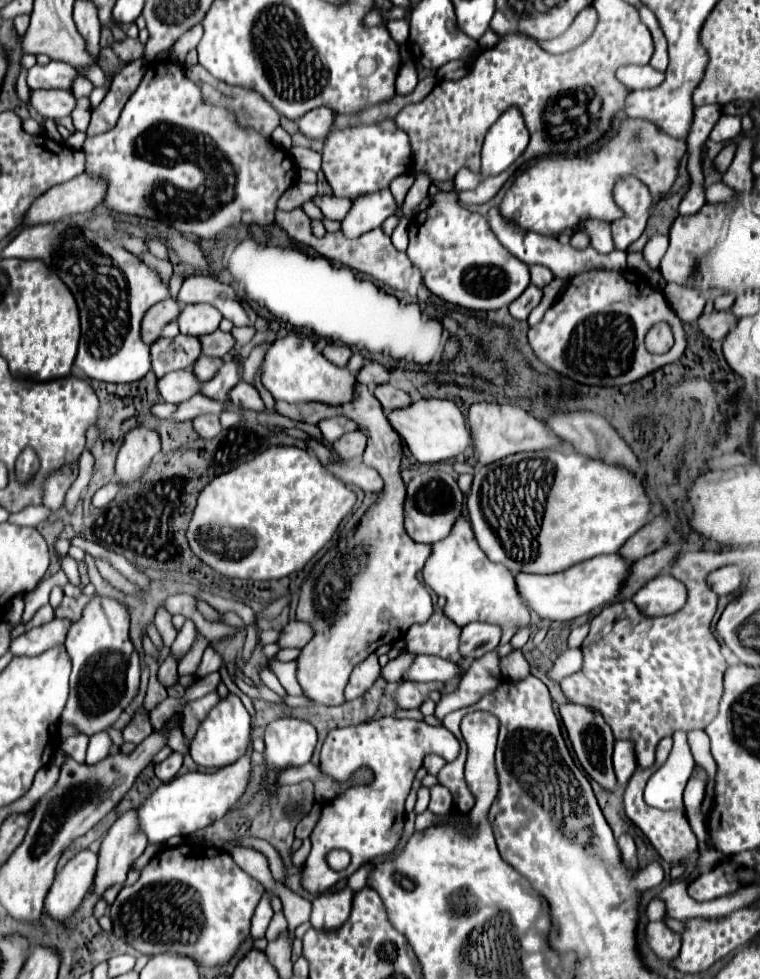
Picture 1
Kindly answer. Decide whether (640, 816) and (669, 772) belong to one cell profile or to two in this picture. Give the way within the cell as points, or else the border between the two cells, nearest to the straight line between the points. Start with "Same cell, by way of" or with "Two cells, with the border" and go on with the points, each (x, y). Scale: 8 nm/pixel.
Two cells, with the border (671, 736), (674, 744), (669, 758), (647, 782), (644, 799), (647, 805), (652, 808), (666, 811), (684, 810), (685, 812)

